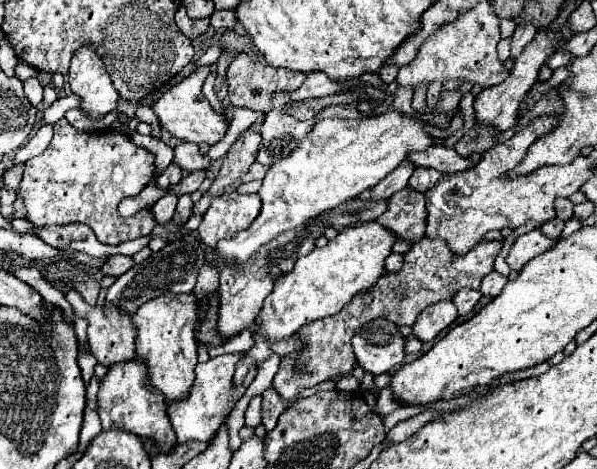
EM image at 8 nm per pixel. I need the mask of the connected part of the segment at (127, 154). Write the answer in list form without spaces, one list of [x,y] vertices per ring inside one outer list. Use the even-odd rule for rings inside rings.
[[[66,119],[54,125],[54,137],[48,149],[40,157],[32,157],[24,163],[24,177],[20,183],[20,193],[24,197],[28,215],[26,219],[36,227],[60,225],[60,223],[86,223],[100,243],[120,245],[144,235],[150,235],[156,221],[154,219],[122,219],[118,215],[118,203],[124,197],[136,197],[156,173],[154,155],[144,147],[136,147],[130,139],[118,131],[112,133],[82,133],[76,131]]]

